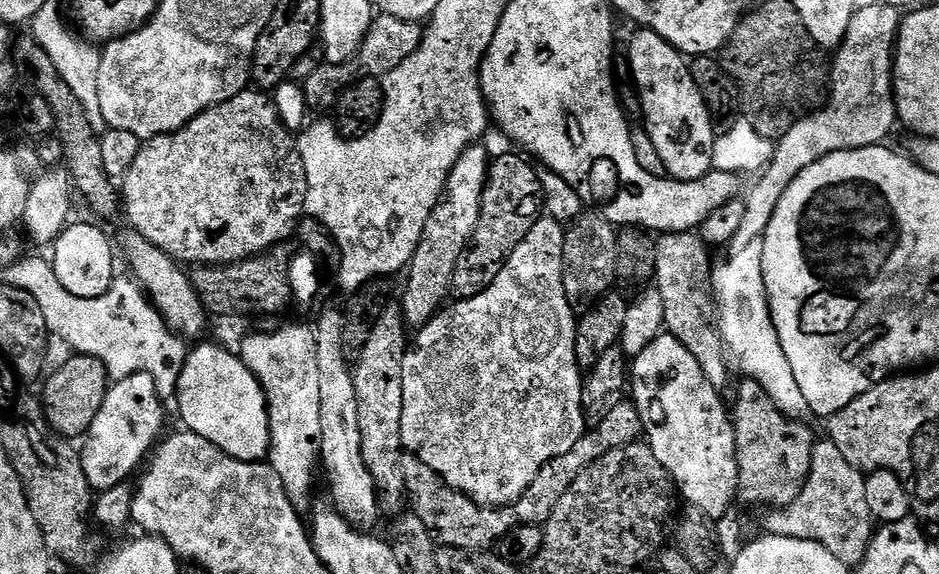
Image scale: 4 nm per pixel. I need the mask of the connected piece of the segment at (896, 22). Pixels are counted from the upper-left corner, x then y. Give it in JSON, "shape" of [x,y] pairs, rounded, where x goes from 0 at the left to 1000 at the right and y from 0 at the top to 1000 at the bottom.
{"shape":[[[932,10],[927,16],[918,16],[913,19],[912,26],[907,30],[907,37],[905,38],[905,45],[901,59],[899,61],[899,71],[895,77],[895,82],[889,89],[888,98],[890,101],[890,113],[885,113],[884,118],[884,172],[880,183],[880,195],[878,197],[875,206],[868,207],[867,213],[859,214],[858,220],[854,220],[854,223],[850,228],[841,226],[841,237],[837,240],[836,246],[833,246],[829,251],[829,256],[825,260],[824,270],[821,274],[819,280],[818,291],[813,298],[814,305],[800,331],[797,348],[794,352],[794,359],[792,357],[792,368],[789,371],[789,380],[787,383],[786,404],[783,408],[780,422],[775,429],[776,437],[781,437],[780,443],[784,446],[793,444],[801,430],[804,430],[804,425],[815,406],[818,408],[821,399],[822,382],[830,368],[832,361],[831,352],[834,348],[839,328],[843,322],[847,322],[847,317],[860,298],[864,298],[865,286],[869,286],[872,279],[878,279],[881,272],[886,272],[889,265],[903,265],[899,268],[912,268],[917,261],[929,261],[934,254],[940,253],[937,251],[941,242],[945,240],[946,235],[950,230],[950,221],[955,221],[956,204],[954,200],[954,157],[952,152],[952,78],[954,77],[957,59],[958,49],[961,44],[961,28],[960,23],[953,21],[952,16],[944,14],[940,10]]]}

